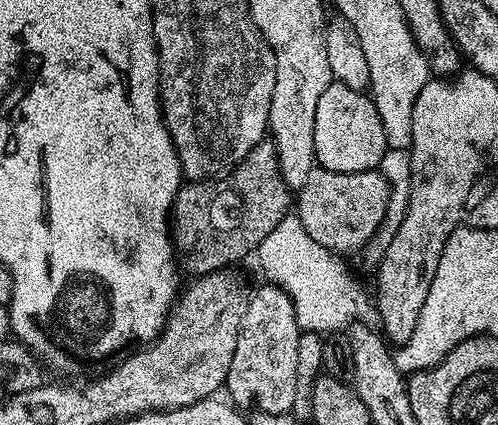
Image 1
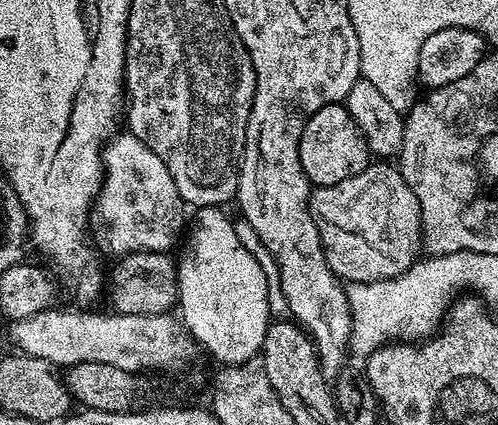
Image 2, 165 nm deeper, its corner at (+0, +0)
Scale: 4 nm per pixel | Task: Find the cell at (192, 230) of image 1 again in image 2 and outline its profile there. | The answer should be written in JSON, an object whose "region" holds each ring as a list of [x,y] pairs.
{"region":[[[132,252],[129,256],[119,257],[112,268],[112,276],[106,280],[106,300],[112,303],[111,311],[116,314],[146,314],[162,316],[171,313],[177,307],[180,291],[176,281],[177,261],[165,252]]]}

